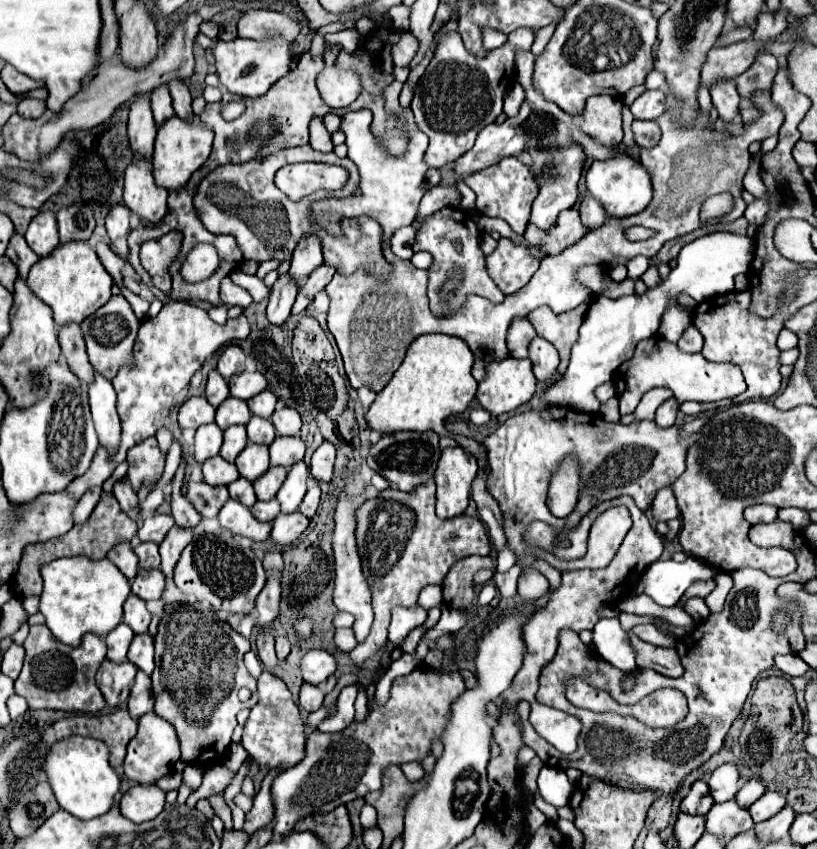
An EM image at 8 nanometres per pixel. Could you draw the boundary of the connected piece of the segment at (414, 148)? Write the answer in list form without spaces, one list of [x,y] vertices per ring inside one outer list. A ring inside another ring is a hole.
[[[394,81],[384,91],[384,97],[386,97],[386,109],[392,111],[392,113],[402,115],[402,119],[408,127],[408,133],[410,133],[410,147],[408,147],[406,155],[402,157],[402,161],[392,161],[392,157],[386,155],[376,145],[376,141],[370,133],[370,121],[372,121],[372,111],[370,109],[360,109],[360,111],[354,111],[354,113],[346,113],[342,117],[340,129],[346,133],[348,157],[356,163],[356,167],[360,171],[360,191],[362,191],[362,195],[360,197],[346,197],[346,199],[340,199],[340,201],[330,201],[330,199],[314,201],[310,217],[316,224],[324,227],[330,235],[336,235],[337,237],[342,235],[340,219],[366,215],[366,217],[376,219],[380,223],[384,243],[388,243],[390,235],[398,227],[408,225],[416,215],[416,207],[418,207],[420,199],[424,197],[424,193],[426,193],[426,189],[422,185],[426,181],[426,171],[428,171],[428,165],[424,161],[424,151],[428,147],[428,137],[416,127],[414,113],[410,111],[410,107],[408,109],[400,107],[400,103],[398,103],[400,91],[402,91],[402,83]]]

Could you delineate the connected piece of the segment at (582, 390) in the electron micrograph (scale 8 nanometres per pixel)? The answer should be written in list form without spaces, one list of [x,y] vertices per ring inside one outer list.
[[[710,233],[682,247],[676,267],[656,287],[646,289],[644,295],[626,295],[620,299],[596,297],[580,327],[580,339],[572,347],[572,359],[566,375],[548,387],[542,395],[544,405],[572,407],[584,413],[598,413],[600,401],[594,397],[594,389],[612,379],[614,371],[628,359],[632,359],[636,345],[642,339],[656,335],[666,309],[678,301],[678,295],[688,295],[702,303],[712,295],[724,295],[734,291],[734,277],[748,273],[754,259],[754,239],[738,233]]]

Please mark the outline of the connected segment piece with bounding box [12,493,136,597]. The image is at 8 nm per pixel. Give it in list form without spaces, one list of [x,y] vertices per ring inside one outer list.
[[[102,493],[100,503],[96,505],[94,513],[84,525],[74,525],[66,535],[60,535],[56,539],[48,539],[44,543],[32,543],[24,547],[24,555],[20,561],[20,569],[16,577],[12,579],[12,589],[16,591],[18,597],[28,597],[28,595],[40,595],[42,593],[42,577],[40,577],[40,567],[44,563],[50,563],[60,557],[74,557],[74,555],[86,555],[90,559],[104,559],[106,553],[120,541],[130,541],[136,535],[136,521],[132,521],[118,505],[114,495]]]

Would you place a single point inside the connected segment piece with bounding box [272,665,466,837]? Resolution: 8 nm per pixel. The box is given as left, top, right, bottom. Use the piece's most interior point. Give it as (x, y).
(339, 767)

